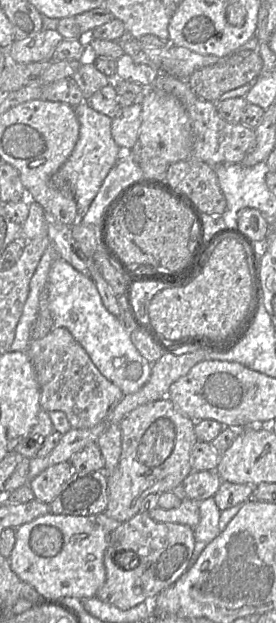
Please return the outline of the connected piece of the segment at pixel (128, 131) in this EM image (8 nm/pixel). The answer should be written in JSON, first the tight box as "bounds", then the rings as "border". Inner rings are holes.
{"bounds":[111,102,141,151],"border":[[[141,102],[123,107],[112,119],[111,134],[123,151],[131,151],[138,144],[141,126]]]}

